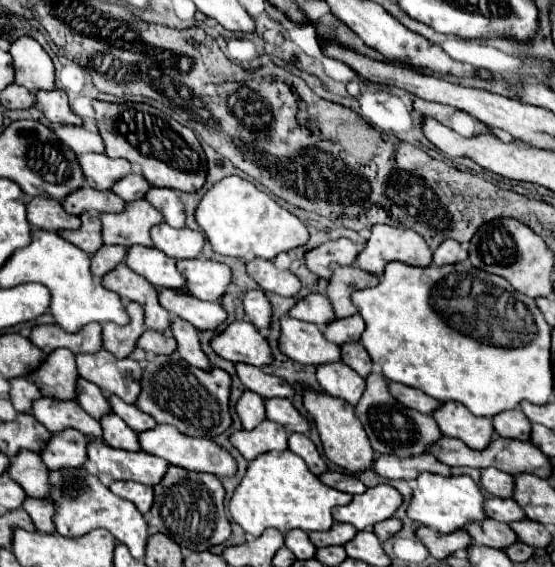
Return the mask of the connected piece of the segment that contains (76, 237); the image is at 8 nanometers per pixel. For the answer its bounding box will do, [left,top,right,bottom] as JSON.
[59,215,103,255]

